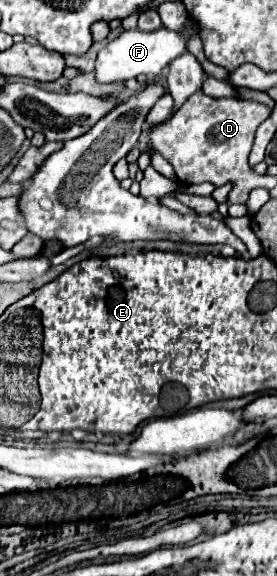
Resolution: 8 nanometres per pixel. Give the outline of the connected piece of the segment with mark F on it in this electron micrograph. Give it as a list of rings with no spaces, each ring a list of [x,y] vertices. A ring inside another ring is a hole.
[[[186,19],[184,27],[176,33],[172,29],[160,27],[158,31],[140,31],[140,29],[130,29],[120,33],[114,41],[110,41],[104,49],[100,49],[98,59],[96,59],[96,79],[100,83],[112,83],[112,81],[128,81],[138,75],[148,75],[156,77],[160,75],[172,59],[180,57],[180,53],[188,53],[188,41],[192,37],[198,37],[200,29],[196,21]]]

